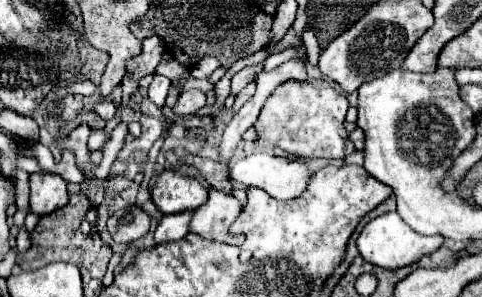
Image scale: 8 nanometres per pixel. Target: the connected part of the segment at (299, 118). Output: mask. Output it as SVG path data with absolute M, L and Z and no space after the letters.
M308 78L306 82L296 82L296 80L288 80L284 84L280 84L264 102L260 116L254 124L256 128L256 142L260 146L278 146L282 148L286 154L300 158L300 160L308 160L308 158L346 158L348 154L352 154L356 148L352 144L352 140L348 138L348 132L344 128L344 118L346 118L346 110L348 110L348 100L344 94L338 94L334 90L334 86L322 78Z

